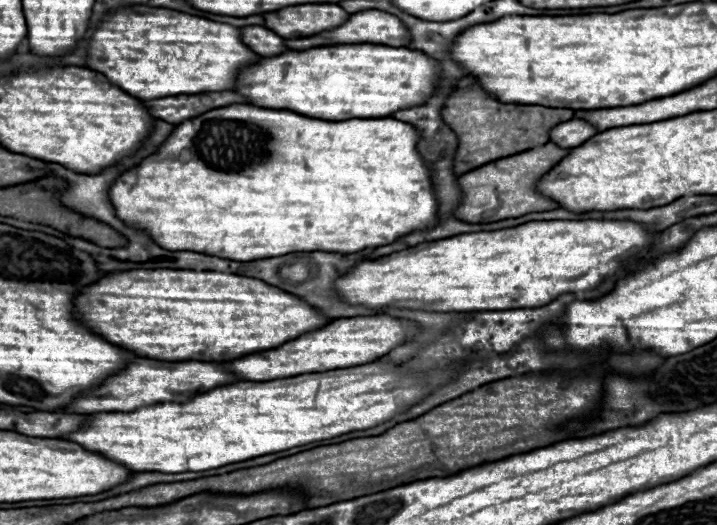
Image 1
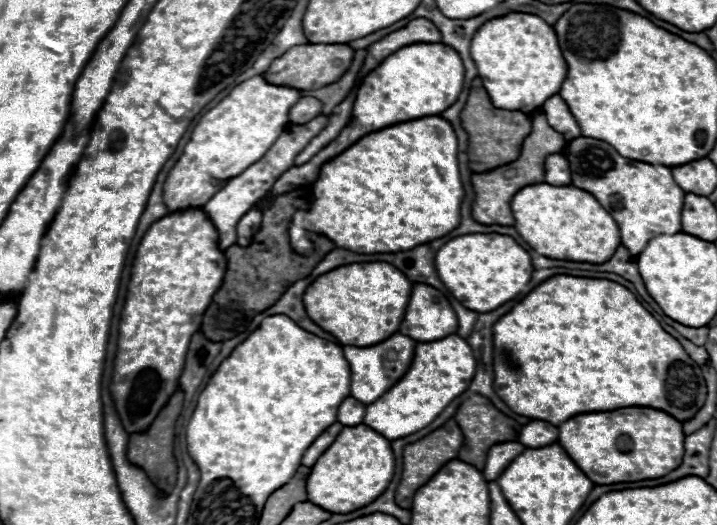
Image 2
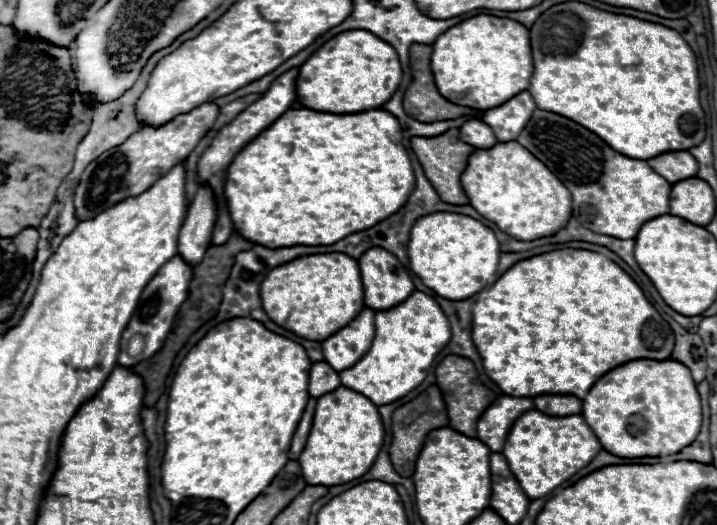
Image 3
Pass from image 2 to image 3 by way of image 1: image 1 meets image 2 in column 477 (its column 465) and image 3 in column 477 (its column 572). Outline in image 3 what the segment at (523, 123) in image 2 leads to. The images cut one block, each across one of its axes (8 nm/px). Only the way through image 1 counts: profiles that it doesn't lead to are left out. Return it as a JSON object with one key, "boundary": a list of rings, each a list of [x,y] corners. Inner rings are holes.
{"boundary":[[[412,44],[410,46],[410,70],[412,84],[404,94],[404,112],[418,122],[438,122],[458,118],[462,114],[476,114],[480,118],[480,110],[466,110],[466,106],[456,106],[440,96],[436,90],[432,70],[430,70],[432,48],[428,44]]]}

